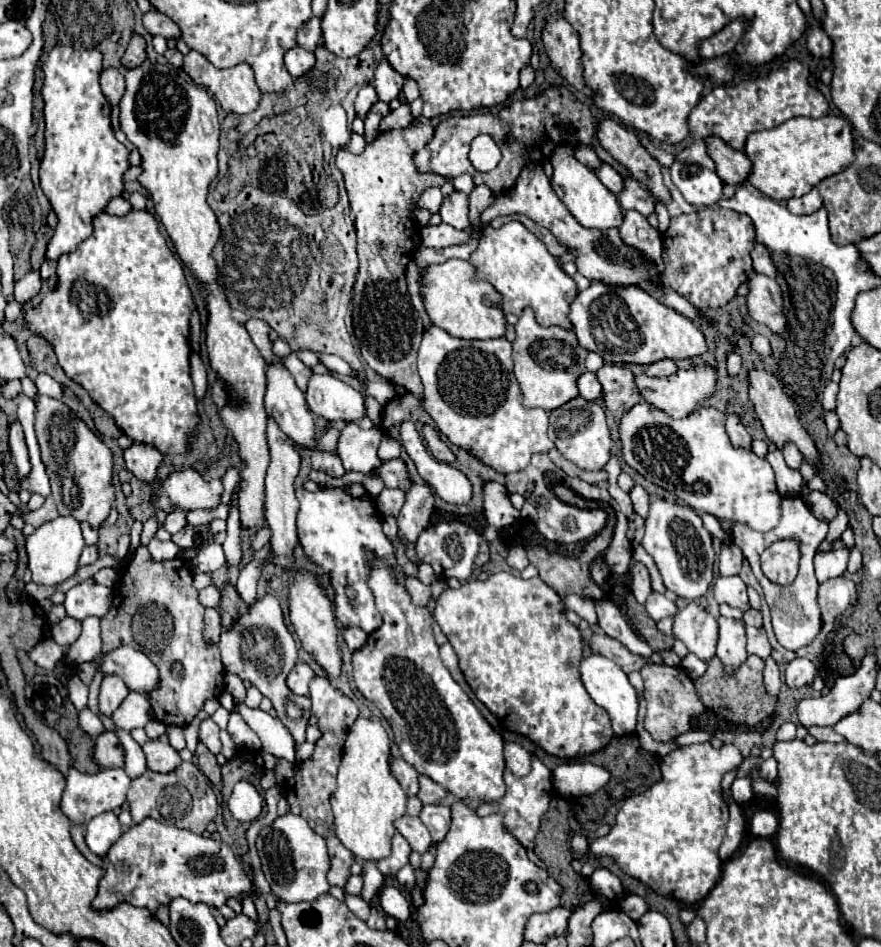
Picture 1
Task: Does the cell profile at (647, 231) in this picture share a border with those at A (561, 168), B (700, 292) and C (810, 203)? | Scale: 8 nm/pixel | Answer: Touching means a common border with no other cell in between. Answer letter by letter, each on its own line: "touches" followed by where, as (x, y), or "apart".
A: touches (621, 218)
B: touches (661, 248)
C: apart

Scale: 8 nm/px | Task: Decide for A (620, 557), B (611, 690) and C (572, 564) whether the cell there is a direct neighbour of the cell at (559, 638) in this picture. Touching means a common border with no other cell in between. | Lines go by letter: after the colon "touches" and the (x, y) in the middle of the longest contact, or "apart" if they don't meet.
A: apart
B: touches (592, 698)
C: touches (550, 587)

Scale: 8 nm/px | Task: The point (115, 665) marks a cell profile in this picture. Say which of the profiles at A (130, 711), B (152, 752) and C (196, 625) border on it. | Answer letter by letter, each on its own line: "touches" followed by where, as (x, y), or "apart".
A: touches (138, 692)
B: apart
C: touches (132, 648)

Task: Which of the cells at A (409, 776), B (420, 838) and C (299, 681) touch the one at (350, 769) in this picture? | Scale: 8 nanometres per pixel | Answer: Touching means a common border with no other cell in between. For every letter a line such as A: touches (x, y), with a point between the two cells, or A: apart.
A: touches (395, 778)
B: touches (396, 818)
C: apart

